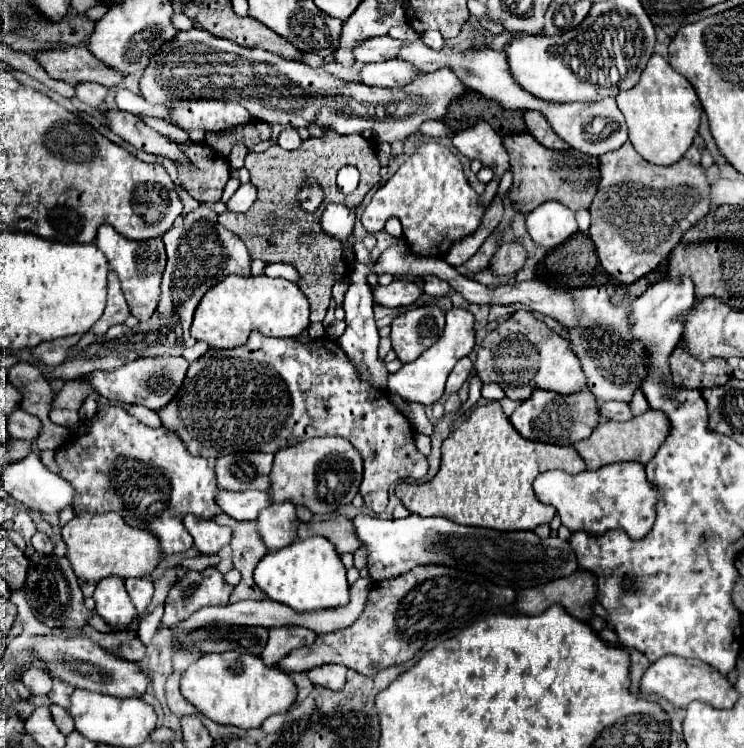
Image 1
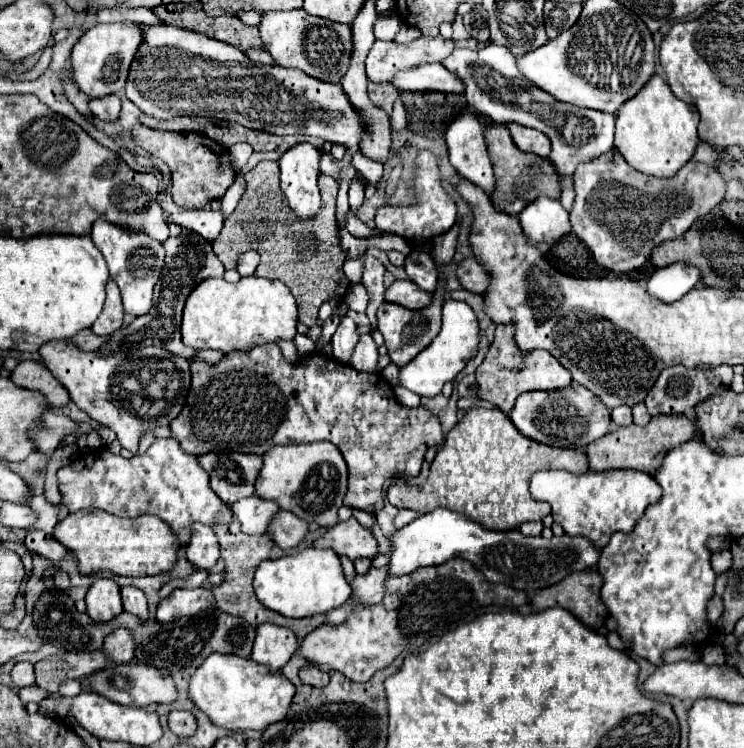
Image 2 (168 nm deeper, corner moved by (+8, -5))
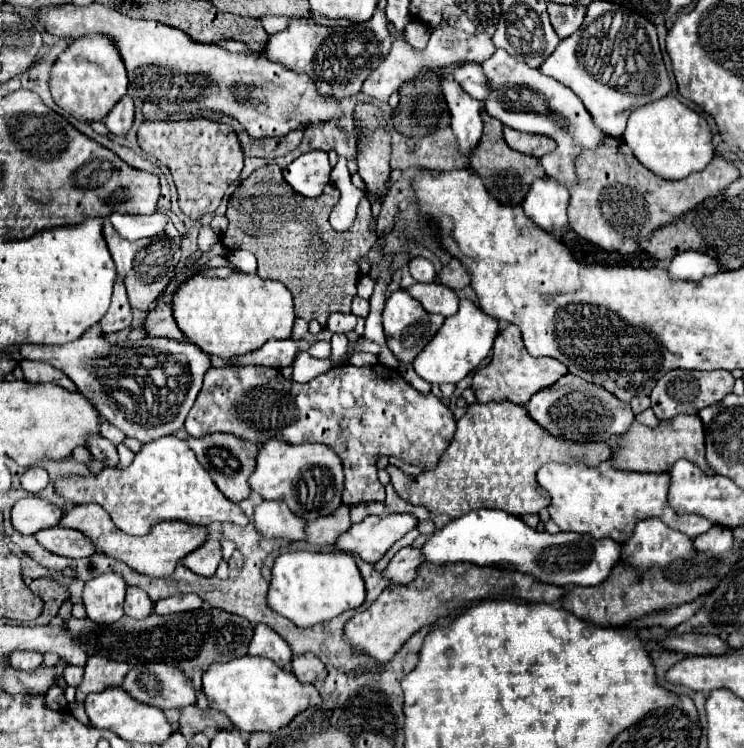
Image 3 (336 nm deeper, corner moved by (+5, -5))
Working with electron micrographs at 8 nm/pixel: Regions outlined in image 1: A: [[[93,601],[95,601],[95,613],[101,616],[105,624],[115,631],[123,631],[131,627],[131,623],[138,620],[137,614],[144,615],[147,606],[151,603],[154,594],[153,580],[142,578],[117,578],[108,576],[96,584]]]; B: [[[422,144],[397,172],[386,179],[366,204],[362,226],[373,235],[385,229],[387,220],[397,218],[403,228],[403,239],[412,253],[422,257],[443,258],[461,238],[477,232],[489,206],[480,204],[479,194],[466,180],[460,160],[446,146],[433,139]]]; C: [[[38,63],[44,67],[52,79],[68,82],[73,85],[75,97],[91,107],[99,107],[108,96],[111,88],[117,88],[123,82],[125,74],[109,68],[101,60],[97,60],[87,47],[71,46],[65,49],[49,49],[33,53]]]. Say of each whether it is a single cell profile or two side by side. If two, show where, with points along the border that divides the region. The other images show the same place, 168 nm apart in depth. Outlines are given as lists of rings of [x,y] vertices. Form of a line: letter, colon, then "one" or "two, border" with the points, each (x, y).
A: two, border (125, 579), (124, 587), (129, 599), (138, 612)
B: one
C: two, border (72, 84), (77, 82), (96, 82), (105, 85), (109, 89)

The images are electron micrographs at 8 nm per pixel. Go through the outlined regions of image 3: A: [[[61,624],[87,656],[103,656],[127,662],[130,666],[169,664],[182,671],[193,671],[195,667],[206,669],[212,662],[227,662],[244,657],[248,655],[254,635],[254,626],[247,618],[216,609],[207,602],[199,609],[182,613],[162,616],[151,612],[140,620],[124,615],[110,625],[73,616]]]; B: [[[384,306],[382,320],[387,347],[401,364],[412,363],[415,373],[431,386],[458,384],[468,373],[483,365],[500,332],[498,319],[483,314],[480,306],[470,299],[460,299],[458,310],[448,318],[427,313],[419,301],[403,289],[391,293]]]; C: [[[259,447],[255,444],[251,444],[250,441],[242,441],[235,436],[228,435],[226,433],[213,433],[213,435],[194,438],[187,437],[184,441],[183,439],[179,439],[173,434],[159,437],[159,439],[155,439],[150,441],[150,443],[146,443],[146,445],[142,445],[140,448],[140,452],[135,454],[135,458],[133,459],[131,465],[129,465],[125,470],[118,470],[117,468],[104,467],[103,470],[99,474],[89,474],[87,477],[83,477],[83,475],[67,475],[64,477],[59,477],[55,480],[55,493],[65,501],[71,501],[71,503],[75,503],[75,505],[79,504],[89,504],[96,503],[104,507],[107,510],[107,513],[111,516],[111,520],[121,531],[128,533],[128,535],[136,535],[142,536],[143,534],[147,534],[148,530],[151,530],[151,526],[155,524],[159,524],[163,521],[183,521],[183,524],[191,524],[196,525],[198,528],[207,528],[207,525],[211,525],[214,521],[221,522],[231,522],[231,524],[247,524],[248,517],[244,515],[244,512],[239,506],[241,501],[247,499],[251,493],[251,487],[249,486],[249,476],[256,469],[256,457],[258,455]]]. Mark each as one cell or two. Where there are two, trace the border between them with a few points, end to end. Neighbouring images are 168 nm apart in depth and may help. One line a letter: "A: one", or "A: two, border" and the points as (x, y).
A: one
B: two, border (445, 318), (432, 338), (414, 357), (412, 362)
C: two, border (185, 440), (185, 444), (208, 473), (214, 484), (231, 501), (238, 504)

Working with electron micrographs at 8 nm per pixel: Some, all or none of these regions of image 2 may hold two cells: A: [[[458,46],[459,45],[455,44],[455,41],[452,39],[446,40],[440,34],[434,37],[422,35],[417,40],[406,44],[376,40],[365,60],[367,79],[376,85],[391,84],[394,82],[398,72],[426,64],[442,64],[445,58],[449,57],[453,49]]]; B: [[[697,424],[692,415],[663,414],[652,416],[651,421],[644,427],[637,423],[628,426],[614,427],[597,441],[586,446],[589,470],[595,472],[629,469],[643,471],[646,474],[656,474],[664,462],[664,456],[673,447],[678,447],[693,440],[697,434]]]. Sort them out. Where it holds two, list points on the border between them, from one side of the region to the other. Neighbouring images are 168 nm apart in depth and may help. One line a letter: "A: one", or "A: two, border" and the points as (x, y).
A: one
B: one

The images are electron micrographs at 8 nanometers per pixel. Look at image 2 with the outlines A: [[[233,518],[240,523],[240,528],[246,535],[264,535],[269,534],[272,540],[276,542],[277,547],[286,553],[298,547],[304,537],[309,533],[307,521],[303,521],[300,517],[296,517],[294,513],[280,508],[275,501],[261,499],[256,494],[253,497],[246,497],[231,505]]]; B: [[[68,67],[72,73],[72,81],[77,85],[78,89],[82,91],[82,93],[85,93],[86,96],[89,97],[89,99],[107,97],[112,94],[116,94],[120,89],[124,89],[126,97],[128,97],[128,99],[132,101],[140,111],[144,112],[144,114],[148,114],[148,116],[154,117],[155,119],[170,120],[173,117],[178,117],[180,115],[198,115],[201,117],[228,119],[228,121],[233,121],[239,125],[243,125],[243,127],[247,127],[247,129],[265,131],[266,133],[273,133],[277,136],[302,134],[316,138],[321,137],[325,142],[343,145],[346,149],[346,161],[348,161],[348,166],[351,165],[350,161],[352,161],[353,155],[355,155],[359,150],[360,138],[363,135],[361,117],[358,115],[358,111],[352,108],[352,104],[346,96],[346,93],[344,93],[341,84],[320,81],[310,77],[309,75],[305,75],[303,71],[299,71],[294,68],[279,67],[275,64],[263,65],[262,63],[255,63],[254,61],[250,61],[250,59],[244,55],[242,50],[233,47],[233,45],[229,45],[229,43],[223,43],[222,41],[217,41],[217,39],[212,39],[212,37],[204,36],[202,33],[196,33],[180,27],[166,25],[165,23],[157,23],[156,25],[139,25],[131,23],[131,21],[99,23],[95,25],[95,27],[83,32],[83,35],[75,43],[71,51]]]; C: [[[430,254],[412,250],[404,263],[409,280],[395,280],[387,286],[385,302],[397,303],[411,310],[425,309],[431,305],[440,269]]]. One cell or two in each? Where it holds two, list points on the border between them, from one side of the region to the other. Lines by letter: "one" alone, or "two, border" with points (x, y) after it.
A: two, border (281, 508), (272, 516), (268, 523), (269, 533)
B: two, border (140, 25), (142, 41), (129, 64), (124, 88)
C: two, border (409, 280), (425, 291), (432, 292)

